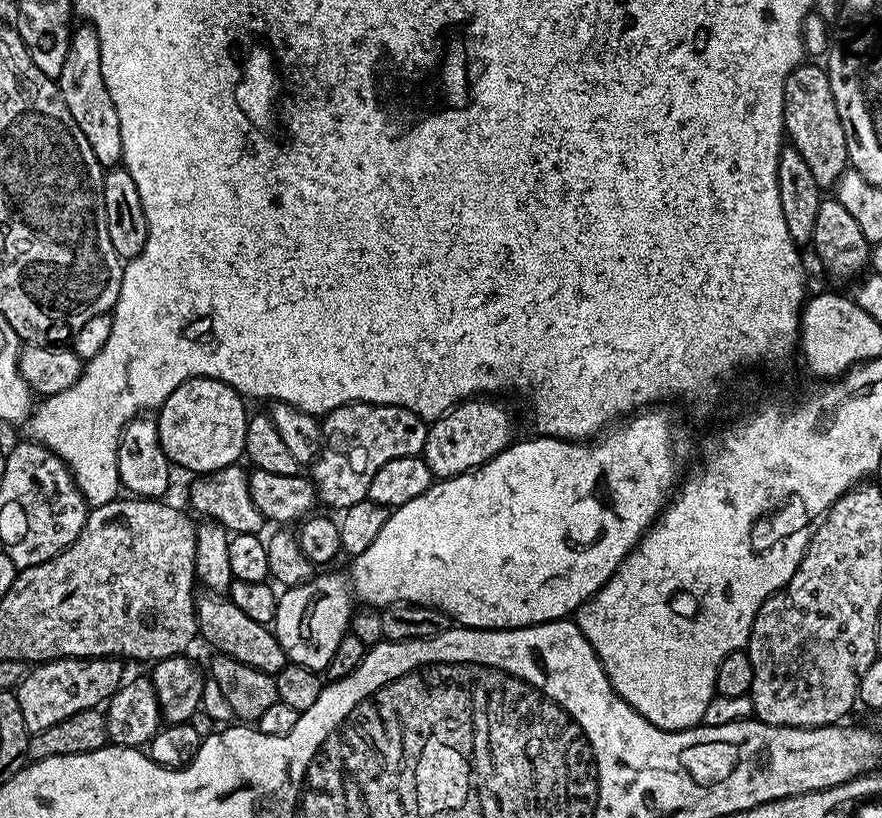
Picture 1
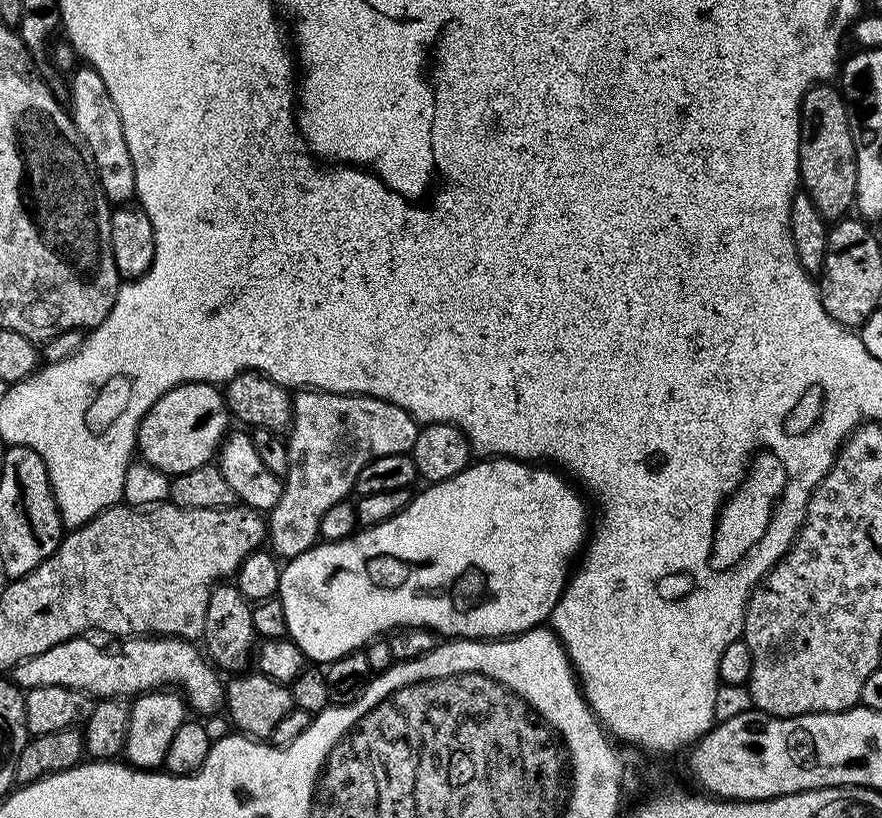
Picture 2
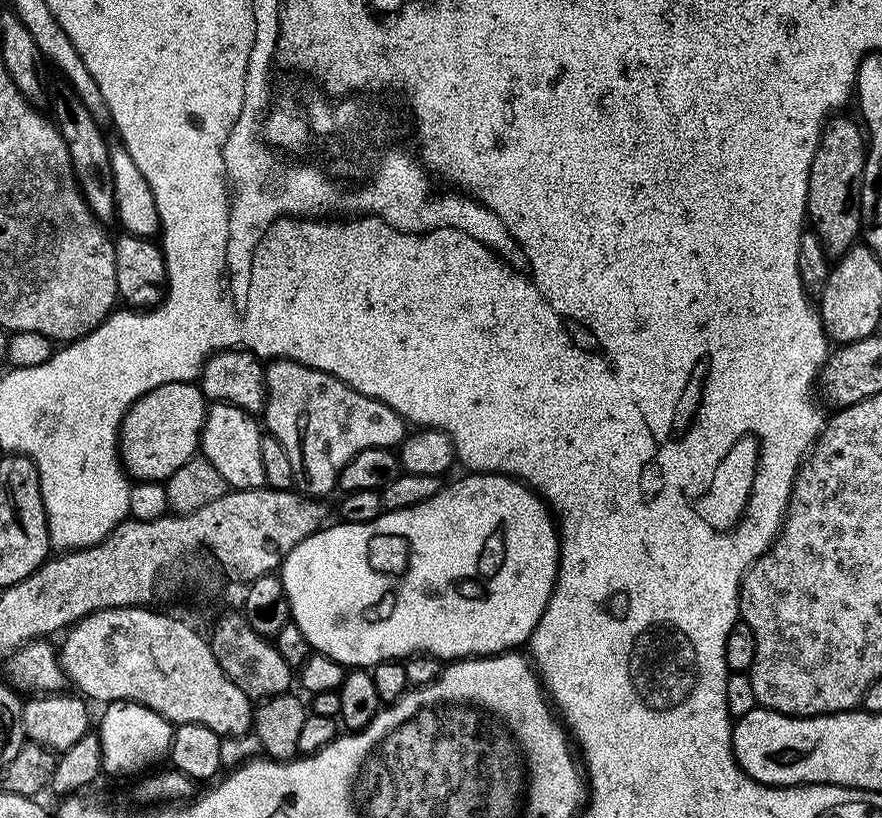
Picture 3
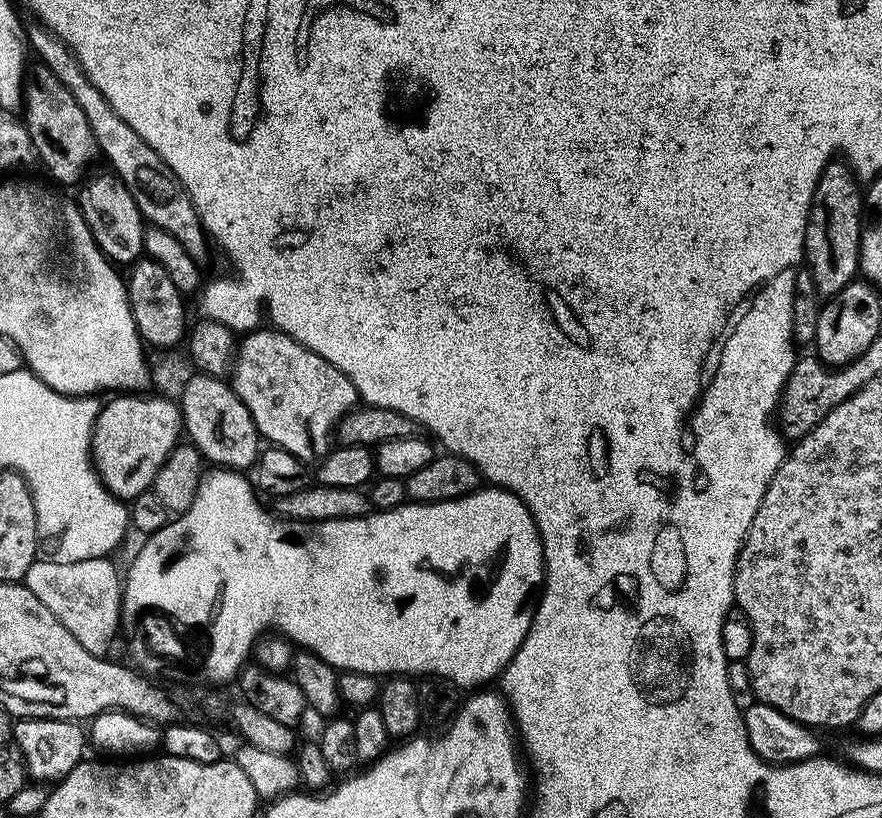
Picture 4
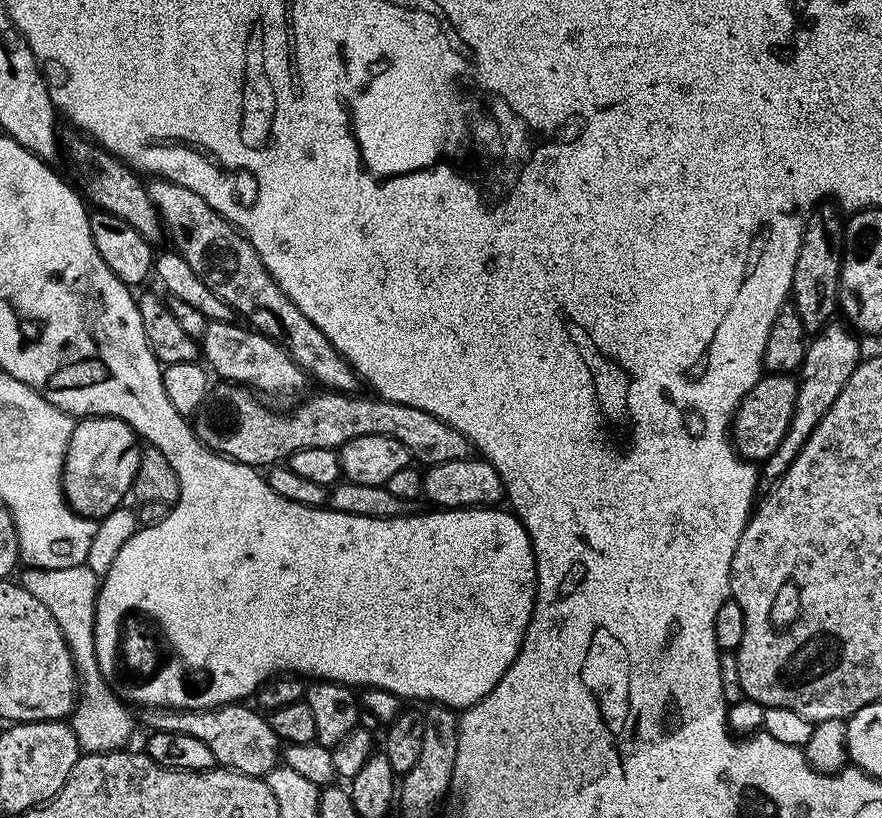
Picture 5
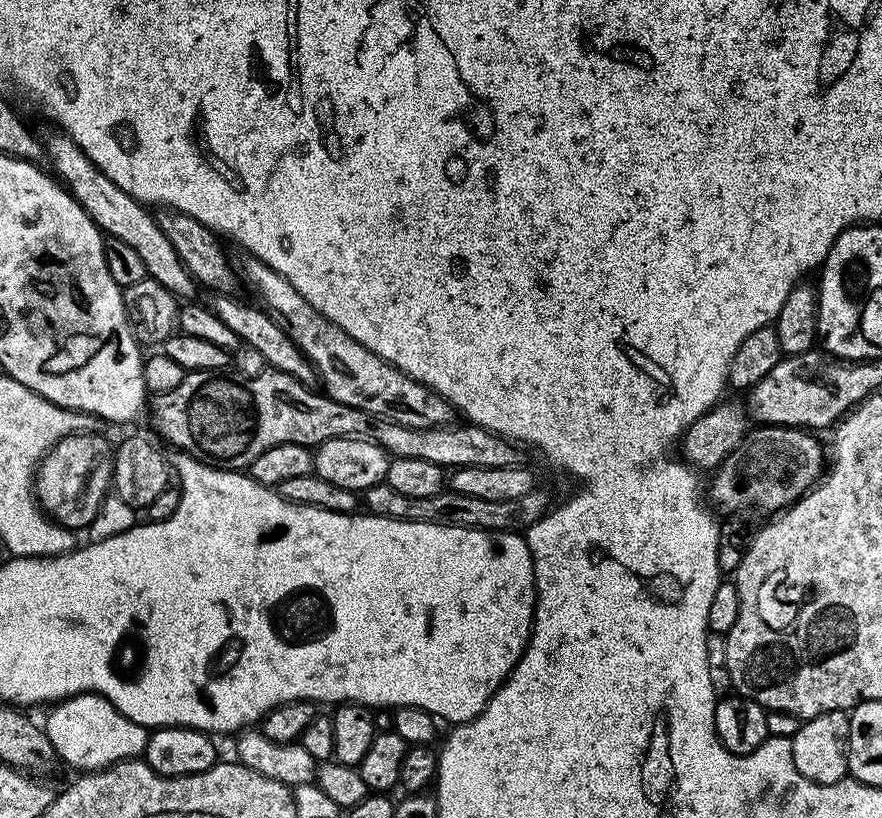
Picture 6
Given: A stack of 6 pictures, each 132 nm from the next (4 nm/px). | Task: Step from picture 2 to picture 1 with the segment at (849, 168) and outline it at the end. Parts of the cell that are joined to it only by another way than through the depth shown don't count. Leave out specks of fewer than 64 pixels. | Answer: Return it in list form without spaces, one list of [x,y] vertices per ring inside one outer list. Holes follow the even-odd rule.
[[[805,62],[798,65],[796,69],[788,75],[786,82],[784,83],[784,131],[787,139],[790,141],[791,147],[796,148],[798,154],[802,154],[802,159],[806,161],[806,167],[812,171],[814,182],[818,182],[818,186],[821,190],[831,189],[838,182],[838,178],[842,178],[842,174],[849,171],[850,165],[848,162],[848,151],[846,150],[846,130],[842,126],[842,118],[838,114],[838,102],[834,102],[834,90],[830,90],[830,78],[828,77],[827,67],[820,65],[819,68],[816,64]]]

